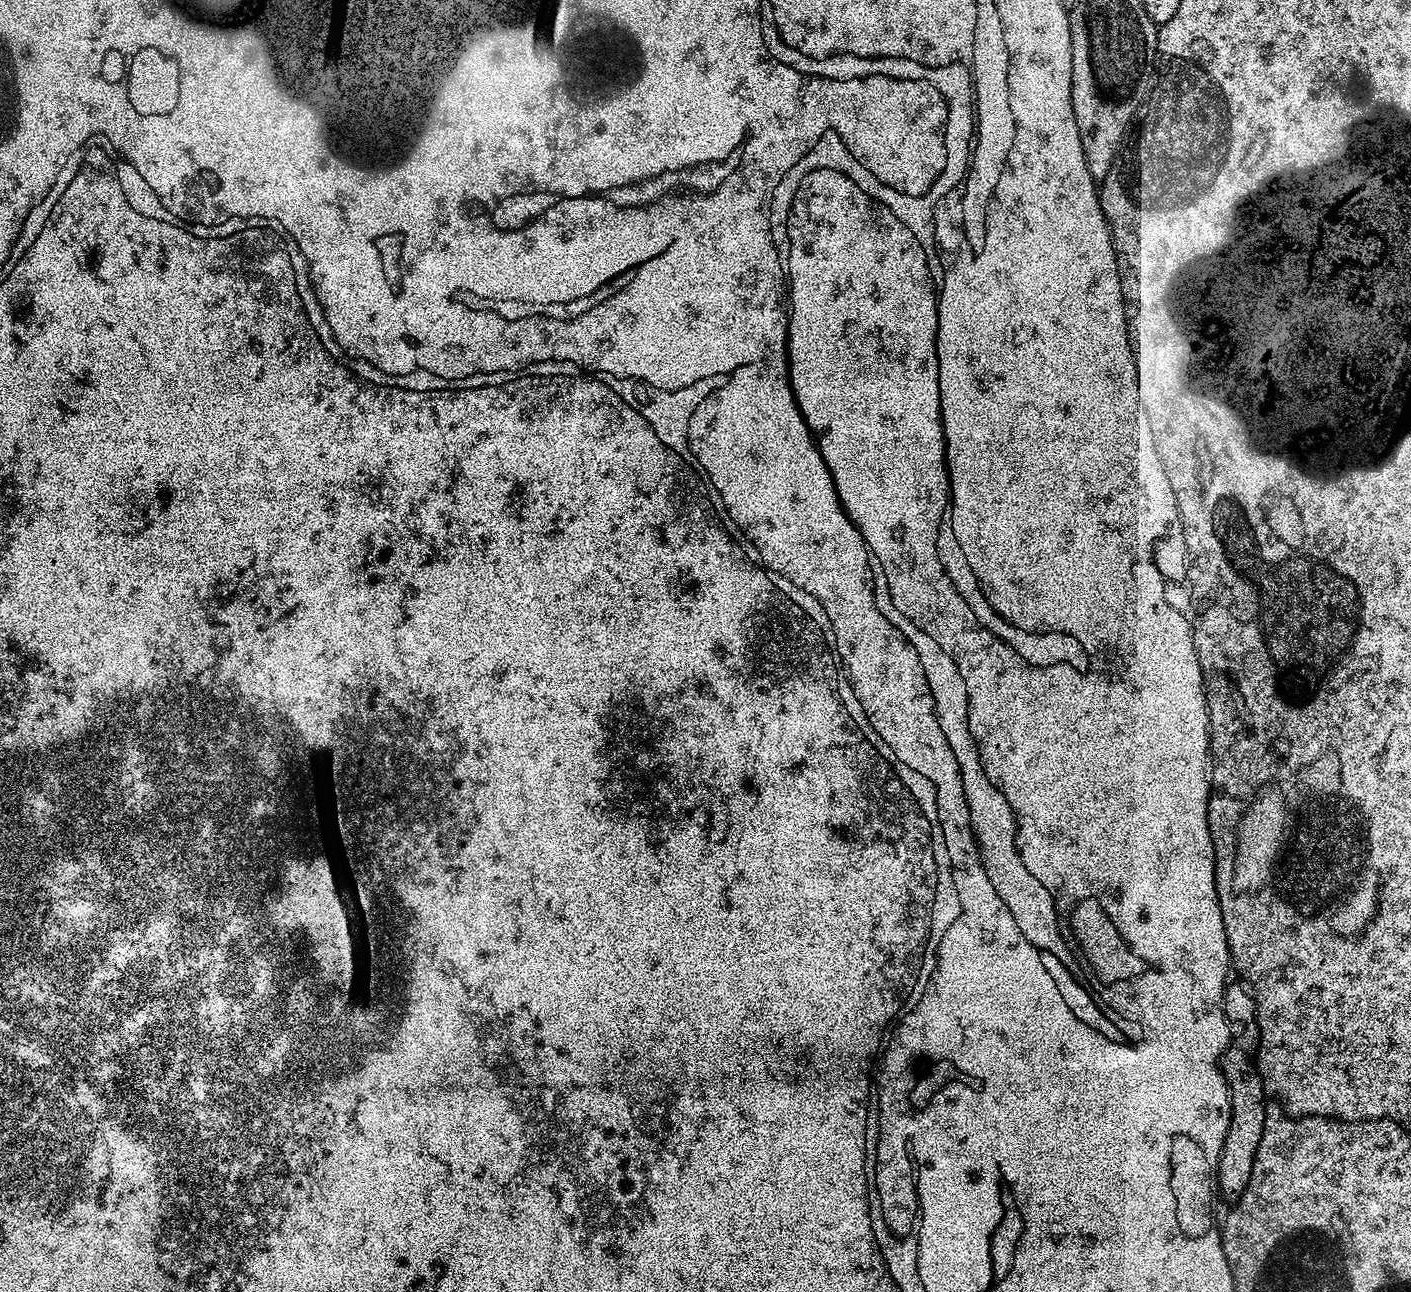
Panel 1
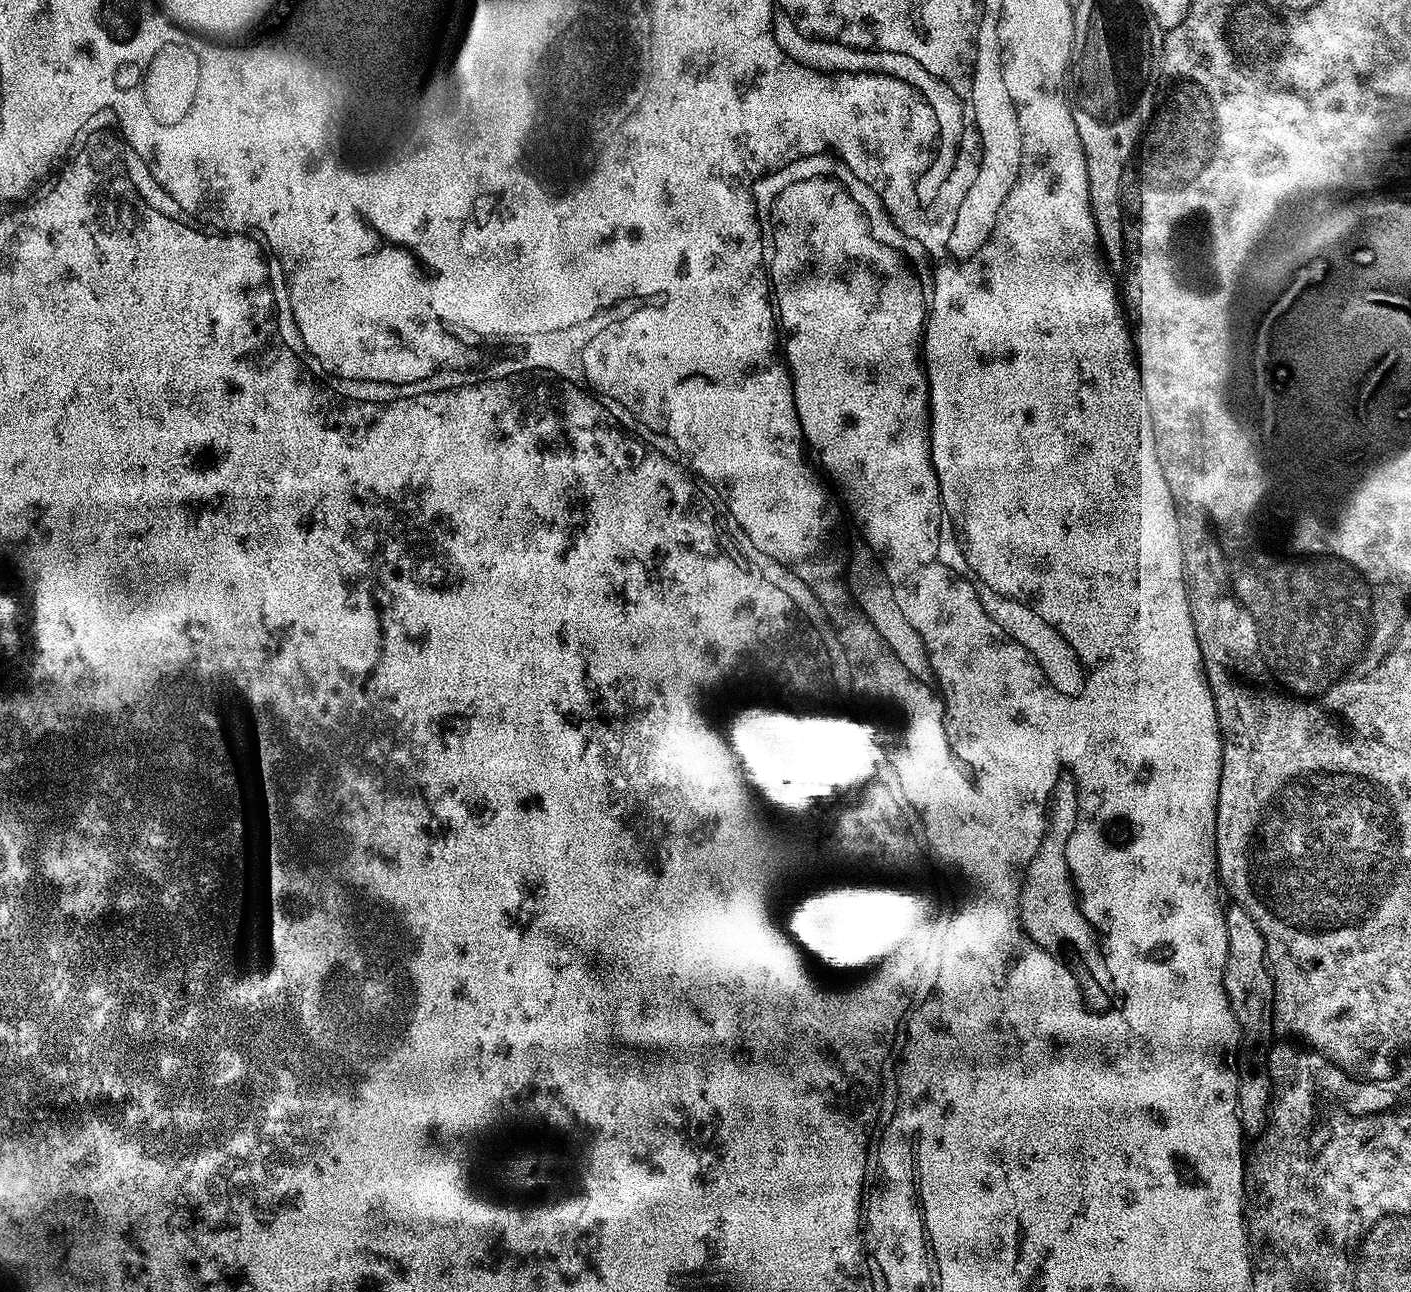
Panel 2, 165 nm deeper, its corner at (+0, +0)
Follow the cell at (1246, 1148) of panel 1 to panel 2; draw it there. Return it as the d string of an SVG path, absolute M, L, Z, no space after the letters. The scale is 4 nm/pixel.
M1232 906L1225 911L1224 917L1228 931L1228 957L1224 971L1224 985L1242 1037L1242 1051L1238 1056L1238 1061L1240 1060L1240 1064L1238 1063L1240 1126L1244 1130L1245 1137L1259 1138L1270 1127L1270 1105L1274 1083L1267 1066L1268 1049L1274 1040L1272 973L1268 970L1268 955L1264 949L1264 939L1258 926L1254 926L1254 920L1250 918L1250 914Z

